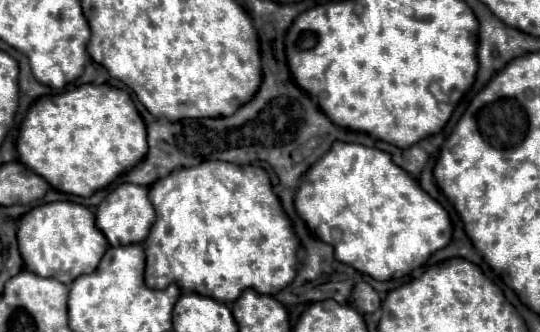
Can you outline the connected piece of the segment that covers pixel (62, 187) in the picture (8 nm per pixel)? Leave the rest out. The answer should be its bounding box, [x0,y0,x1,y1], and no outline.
[16,84,148,198]

